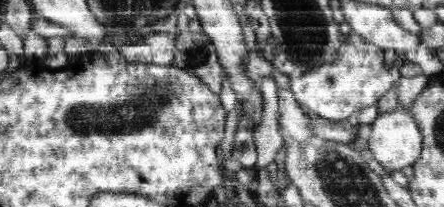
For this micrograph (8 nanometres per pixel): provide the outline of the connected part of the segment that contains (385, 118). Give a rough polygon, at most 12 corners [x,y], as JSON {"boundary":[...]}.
{"boundary":[[412,107],[379,113],[368,145],[386,171],[415,165],[421,128]]}

